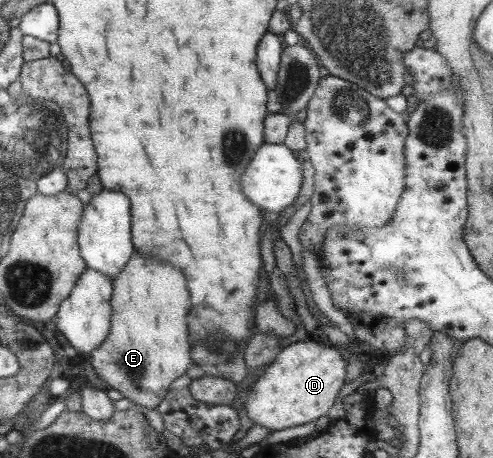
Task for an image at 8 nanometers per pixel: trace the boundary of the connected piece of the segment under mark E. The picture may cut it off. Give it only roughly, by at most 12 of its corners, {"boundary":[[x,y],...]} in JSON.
{"boundary":[[131,256],[96,374],[156,410],[193,364],[181,270]]}

